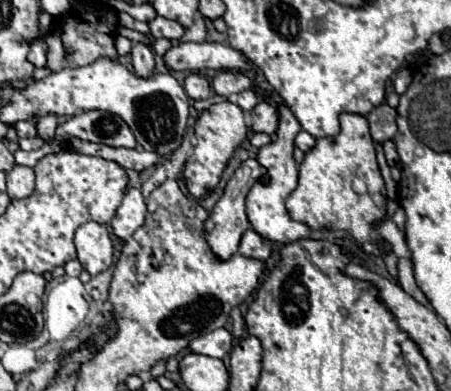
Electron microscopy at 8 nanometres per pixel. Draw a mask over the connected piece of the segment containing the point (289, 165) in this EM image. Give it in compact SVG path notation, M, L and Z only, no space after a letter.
M279 107L279 127L277 127L277 141L273 141L273 145L265 145L259 149L257 153L257 161L267 169L267 175L269 175L269 183L267 185L261 185L261 183L255 183L253 189L249 191L247 195L247 217L249 217L249 223L253 225L253 229L263 235L265 239L269 241L275 241L275 243L291 243L291 241L297 241L297 239L325 239L332 243L340 244L344 250L353 251L353 242L348 233L343 231L327 231L323 229L320 232L313 232L307 225L303 223L297 223L293 221L289 215L287 215L287 209L285 209L285 199L289 197L289 193L295 189L297 185L297 179L299 179L299 165L295 163L293 159L293 149L295 149L295 137L297 133L301 131L301 125L299 121L295 119L295 115L287 109L287 107Z

